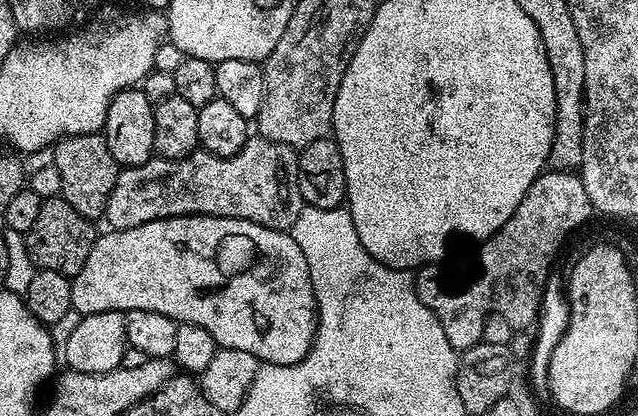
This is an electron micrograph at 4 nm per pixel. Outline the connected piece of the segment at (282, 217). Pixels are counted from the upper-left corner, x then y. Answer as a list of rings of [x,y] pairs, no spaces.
[[[251,137],[240,151],[233,153],[233,157],[217,157],[200,149],[184,159],[153,157],[140,167],[122,168],[113,185],[113,193],[109,193],[105,223],[108,223],[106,226],[110,230],[120,231],[145,225],[149,221],[168,219],[174,215],[216,215],[253,221],[274,231],[290,232],[304,205],[299,184],[299,157],[296,148],[262,137]]]

